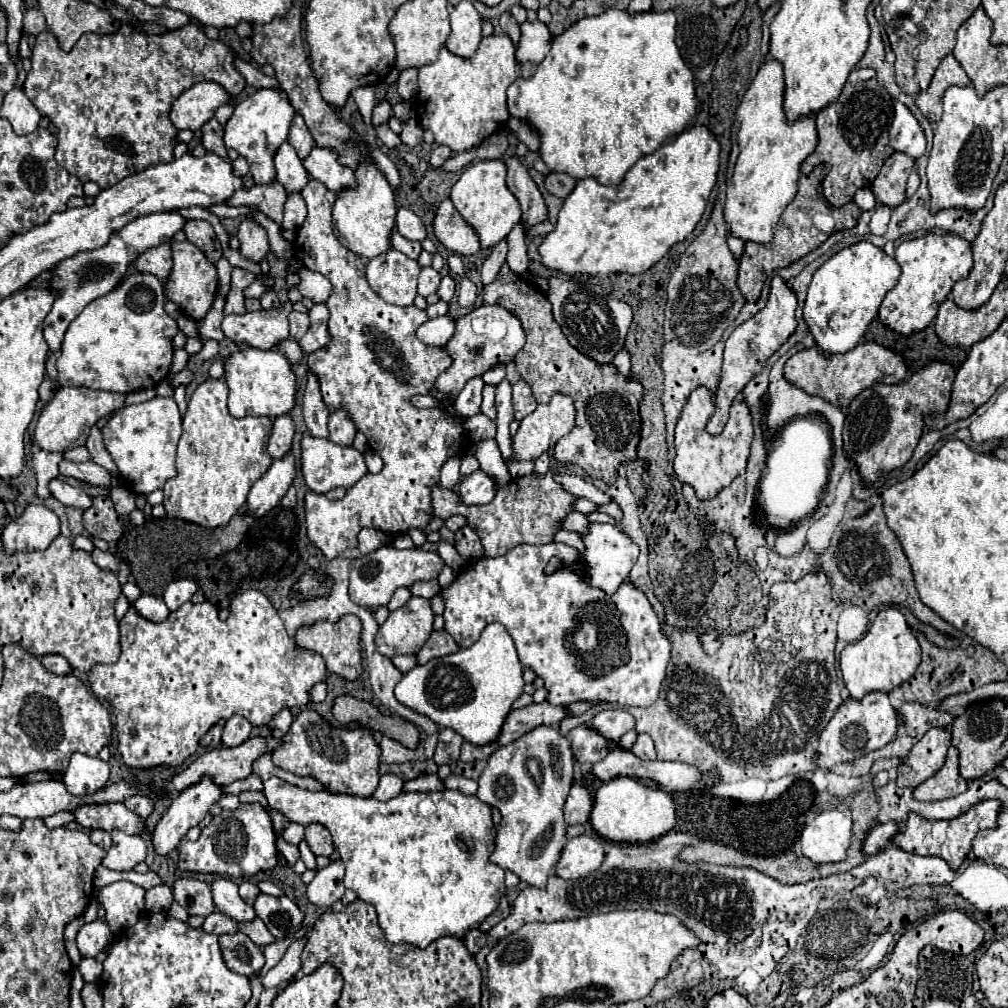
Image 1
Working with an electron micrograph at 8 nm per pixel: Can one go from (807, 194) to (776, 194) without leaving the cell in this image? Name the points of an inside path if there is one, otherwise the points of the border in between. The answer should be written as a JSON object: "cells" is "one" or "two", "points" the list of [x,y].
{"cells":"two","points":[[745,244],[747,242],[754,242],[765,245],[772,241],[780,215],[796,197],[798,179],[801,174]]}

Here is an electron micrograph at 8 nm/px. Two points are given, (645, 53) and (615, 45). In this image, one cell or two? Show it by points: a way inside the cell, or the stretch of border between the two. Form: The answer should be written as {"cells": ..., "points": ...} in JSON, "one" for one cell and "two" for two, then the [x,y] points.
{"cells":"one","points":[[643,61]]}

